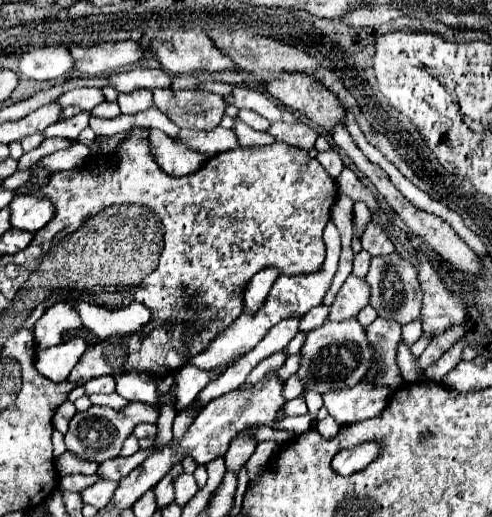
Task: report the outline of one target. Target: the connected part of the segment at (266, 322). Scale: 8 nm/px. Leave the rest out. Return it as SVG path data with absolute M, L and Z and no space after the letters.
M328 221L326 229L323 231L323 241L326 247L326 257L324 265L322 265L318 271L308 273L308 275L290 275L290 277L288 277L288 275L280 275L280 277L274 281L274 285L272 285L272 289L270 289L266 301L262 303L262 307L260 307L254 315L242 313L226 331L222 331L222 333L210 343L210 347L208 347L204 353L192 357L190 363L196 365L196 367L200 367L200 369L206 369L206 371L210 371L210 369L214 369L214 367L220 367L222 363L230 363L236 355L248 353L252 347L256 347L256 345L262 341L262 337L266 335L266 331L268 331L270 327L274 327L278 321L288 319L290 315L302 317L302 315L306 315L312 307L320 305L322 299L324 299L324 295L326 295L326 291L330 289L330 281L332 281L332 277L334 277L334 273L336 273L338 255L340 255L340 233L338 233L338 229L336 229L336 225L334 225L332 221Z

